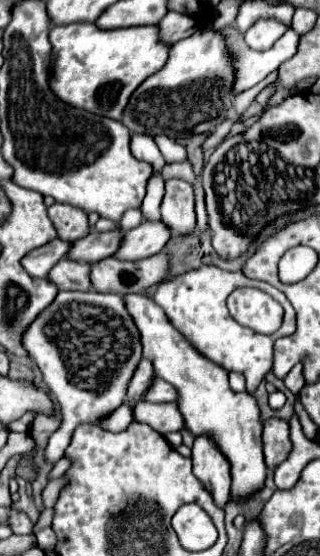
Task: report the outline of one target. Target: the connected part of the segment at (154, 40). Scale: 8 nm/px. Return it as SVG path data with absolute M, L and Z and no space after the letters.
M71 23L53 27L49 39L53 45L53 73L49 79L53 93L73 107L85 107L117 121L135 87L167 63L171 49L161 43L157 25L103 31L95 23Z

